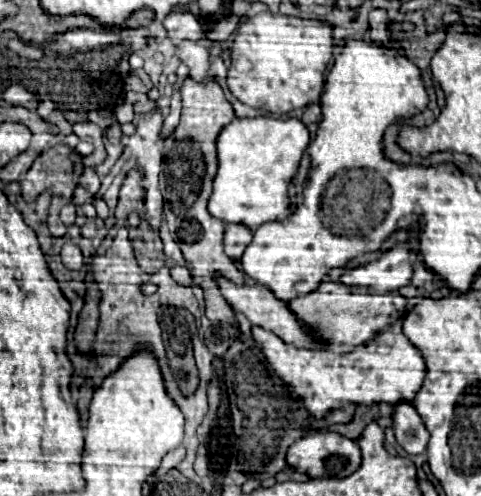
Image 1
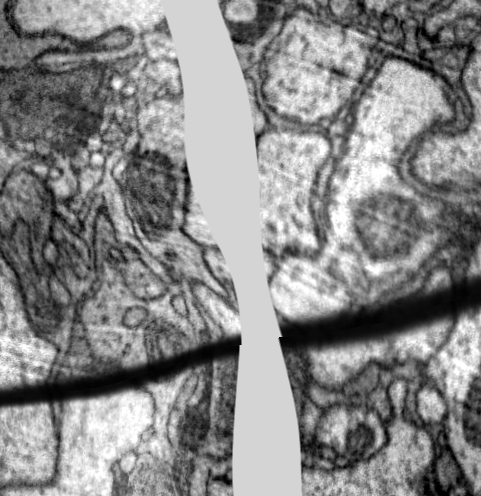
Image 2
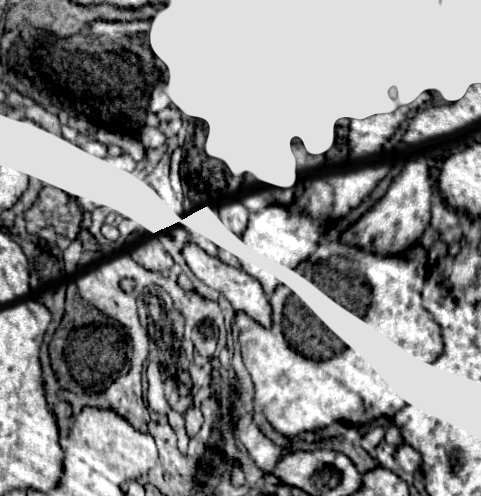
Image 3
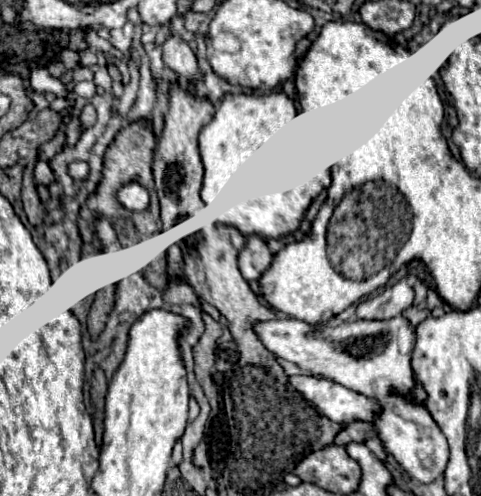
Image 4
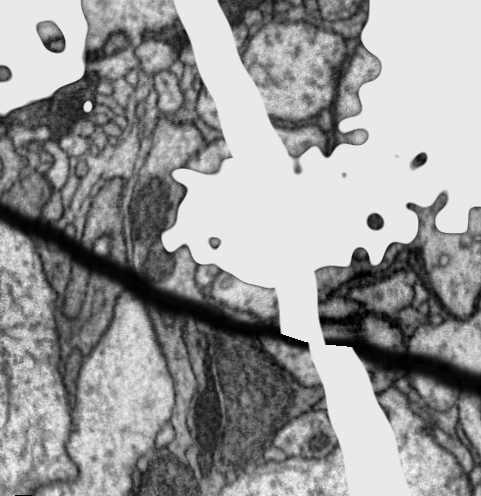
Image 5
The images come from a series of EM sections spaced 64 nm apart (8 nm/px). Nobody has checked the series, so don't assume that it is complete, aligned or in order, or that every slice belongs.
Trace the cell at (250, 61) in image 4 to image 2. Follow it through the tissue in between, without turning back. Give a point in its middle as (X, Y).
(313, 71)

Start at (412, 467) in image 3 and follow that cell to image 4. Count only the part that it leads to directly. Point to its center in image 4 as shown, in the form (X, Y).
(374, 358)

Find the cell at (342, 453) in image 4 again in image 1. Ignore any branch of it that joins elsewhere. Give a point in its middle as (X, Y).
(321, 455)

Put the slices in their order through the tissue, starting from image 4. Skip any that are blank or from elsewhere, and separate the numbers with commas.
4, 5, 1, 2, 3

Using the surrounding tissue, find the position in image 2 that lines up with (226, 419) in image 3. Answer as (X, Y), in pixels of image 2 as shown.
(218, 387)

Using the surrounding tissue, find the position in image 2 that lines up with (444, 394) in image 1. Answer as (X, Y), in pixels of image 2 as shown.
(461, 350)

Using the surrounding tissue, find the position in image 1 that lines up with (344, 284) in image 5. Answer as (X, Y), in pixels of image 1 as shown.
(333, 272)

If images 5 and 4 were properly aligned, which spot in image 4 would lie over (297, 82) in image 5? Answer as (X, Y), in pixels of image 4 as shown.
(267, 52)

